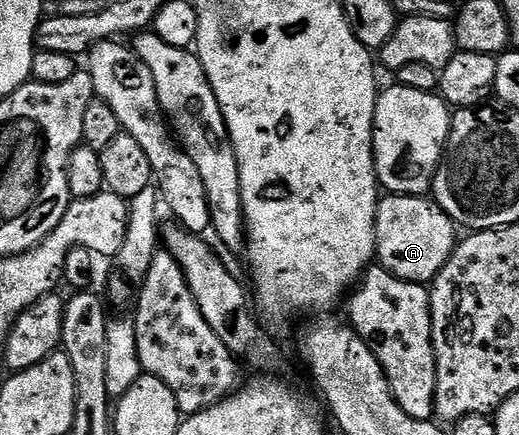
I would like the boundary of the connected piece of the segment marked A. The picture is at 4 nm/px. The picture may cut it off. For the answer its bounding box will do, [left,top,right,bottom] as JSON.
[376,194,456,284]

